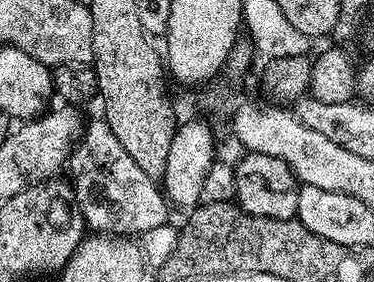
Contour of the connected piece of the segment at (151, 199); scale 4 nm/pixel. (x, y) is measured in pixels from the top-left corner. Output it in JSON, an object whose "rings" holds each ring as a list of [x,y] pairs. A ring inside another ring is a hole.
{"rings":[[[96,117],[91,124],[82,128],[81,134],[71,152],[71,158],[69,160],[69,171],[71,167],[71,176],[69,176],[69,182],[73,188],[73,199],[76,204],[79,203],[83,206],[83,216],[81,216],[82,222],[86,224],[92,232],[102,233],[104,235],[121,235],[124,237],[142,237],[147,231],[151,229],[157,229],[158,226],[166,224],[167,209],[169,210],[169,203],[164,196],[164,192],[161,190],[160,184],[156,180],[149,177],[149,173],[145,173],[145,169],[141,169],[141,165],[137,165],[137,161],[133,161],[133,157],[129,157],[129,153],[125,153],[125,145],[121,145],[121,141],[117,141],[117,137],[113,133],[113,129],[109,129],[106,119],[102,117]]]}

